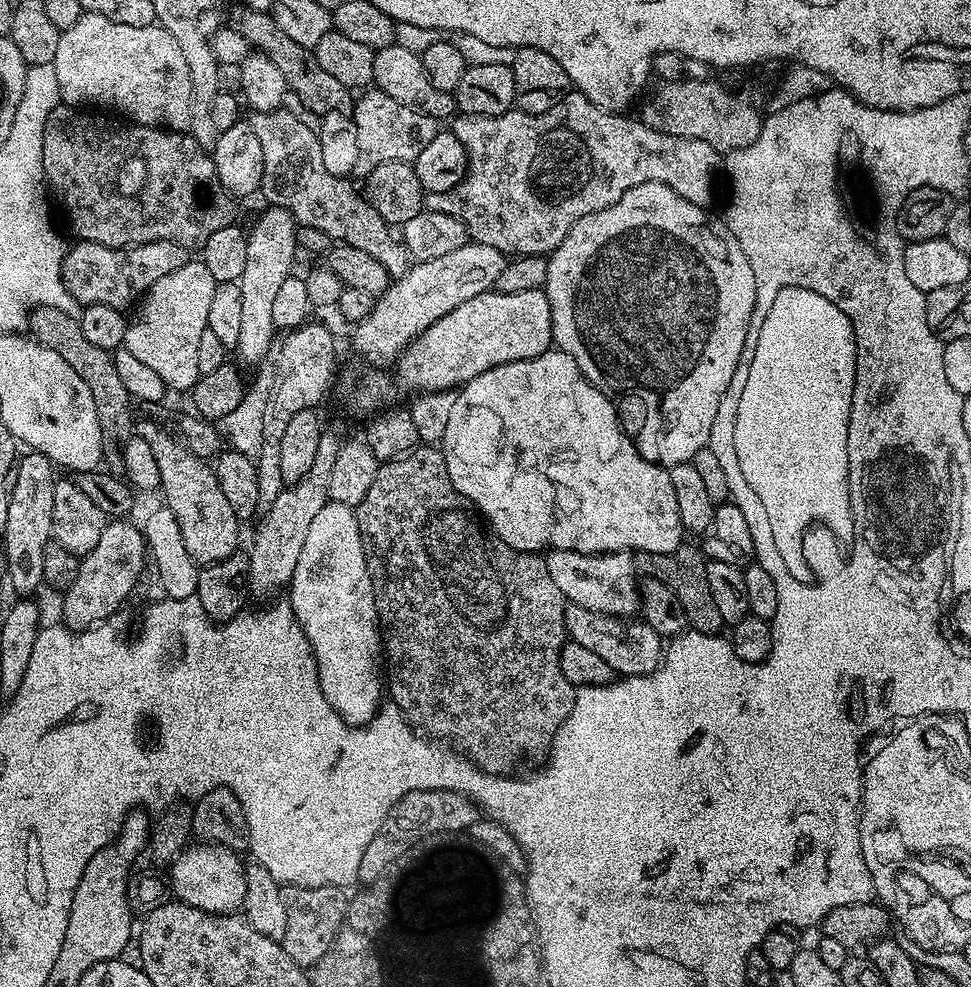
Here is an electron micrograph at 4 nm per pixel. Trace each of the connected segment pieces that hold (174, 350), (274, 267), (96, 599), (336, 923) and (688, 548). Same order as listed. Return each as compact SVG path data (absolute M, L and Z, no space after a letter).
M189 260L186 266L166 274L148 289L137 307L138 314L129 321L124 347L132 357L154 370L169 389L189 391L201 376L198 370L199 339L207 331L211 299L216 286L216 281L202 260Z
M265 207L265 212L247 229L248 245L246 246L246 270L242 270L238 281L242 290L242 330L238 334L235 351L248 364L260 366L274 348L272 335L278 329L273 319L273 301L278 297L282 282L293 271L292 263L298 257L296 234L298 225L285 208Z
M124 518L113 519L102 530L98 546L90 550L80 561L78 578L63 593L64 627L73 632L84 632L113 619L112 615L124 604L124 599L136 588L136 582L144 570L146 545L143 531Z
M288 886L283 889L286 932L282 943L286 954L290 954L290 958L294 958L296 964L301 966L317 964L330 950L349 907L349 897L344 897L344 894L346 894L344 888L332 886L318 886L317 888Z
M681 543L679 548L666 554L636 552L634 563L637 573L662 582L666 586L670 586L670 590L674 590L678 602L682 602L682 610L686 614L688 628L691 631L714 636L725 627L725 622L722 614L718 614L718 605L714 603L714 597L710 594L710 582L706 578L708 560L697 545L695 548L694 545L688 543Z

